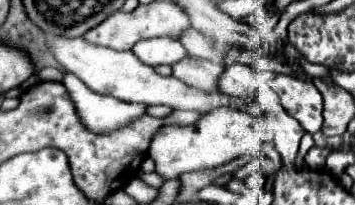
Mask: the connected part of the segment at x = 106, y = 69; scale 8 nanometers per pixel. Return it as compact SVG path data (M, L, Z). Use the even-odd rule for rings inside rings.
M47 35L47 49L53 53L53 57L59 61L59 65L67 71L77 75L89 89L101 95L113 95L127 103L145 103L145 105L169 105L173 109L197 109L201 113L209 113L215 107L221 105L233 105L239 107L255 117L261 117L261 111L249 109L247 105L241 105L239 101L233 101L227 95L221 93L201 93L199 89L193 89L175 77L163 77L155 73L153 67L143 65L131 51L115 51L109 47L101 47L95 43L89 43L83 37L59 37L59 35Z

